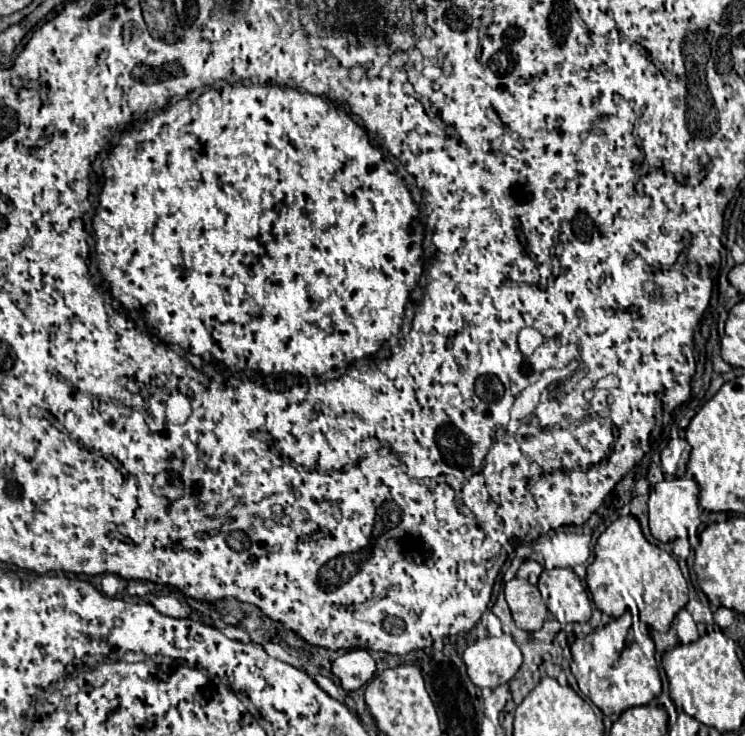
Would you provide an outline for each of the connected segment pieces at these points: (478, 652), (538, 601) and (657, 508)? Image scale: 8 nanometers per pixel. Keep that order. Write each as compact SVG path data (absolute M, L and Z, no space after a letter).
M510 634L484 638L464 652L468 676L478 688L496 688L514 678L522 666L522 652Z
M512 578L504 584L504 594L518 628L526 632L536 632L542 628L548 618L548 608L536 586L522 582L520 578Z
M692 478L664 480L652 488L648 500L648 518L650 518L650 532L656 540L674 542L678 538L686 539L698 535L697 528L701 523L699 492L699 486Z

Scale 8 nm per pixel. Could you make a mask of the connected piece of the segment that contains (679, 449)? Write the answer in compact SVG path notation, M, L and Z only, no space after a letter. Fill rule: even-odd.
M674 438L668 442L668 446L662 450L662 472L670 476L684 476L688 456L690 456L690 444L684 438Z

